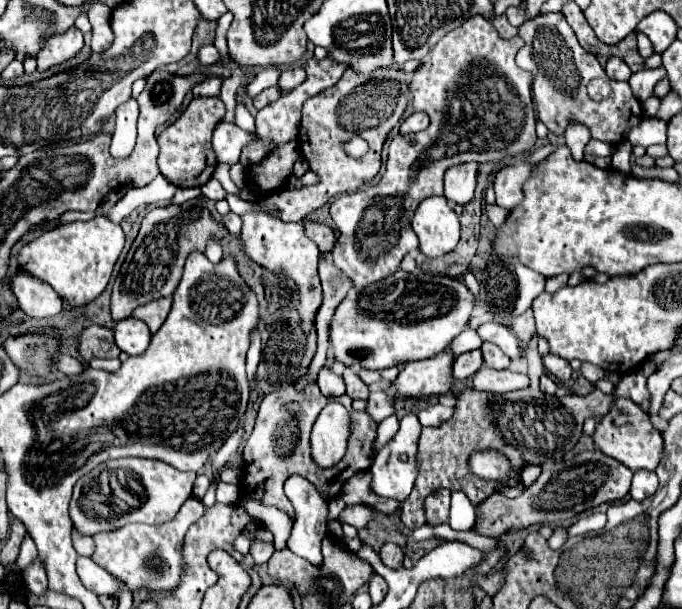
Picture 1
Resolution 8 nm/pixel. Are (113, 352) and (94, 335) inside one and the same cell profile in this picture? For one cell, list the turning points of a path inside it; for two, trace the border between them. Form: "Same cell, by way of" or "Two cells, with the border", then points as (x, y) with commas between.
Same cell, by way of (100, 354)

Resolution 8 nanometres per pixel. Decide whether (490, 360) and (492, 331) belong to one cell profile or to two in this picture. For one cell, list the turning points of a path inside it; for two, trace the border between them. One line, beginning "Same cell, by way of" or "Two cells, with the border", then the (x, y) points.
Two cells, with the border (484, 341), (492, 342), (493, 344), (499, 346), (499, 348), (501, 348), (501, 350), (511, 359), (512, 362)

